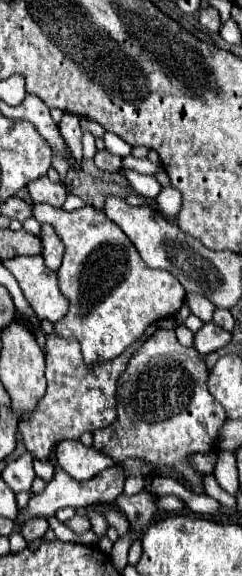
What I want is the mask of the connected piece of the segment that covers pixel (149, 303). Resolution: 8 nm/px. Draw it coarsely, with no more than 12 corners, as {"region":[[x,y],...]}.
{"region":[[32,205],[64,243],[54,323],[86,369],[118,357],[184,289],[102,211]]}

